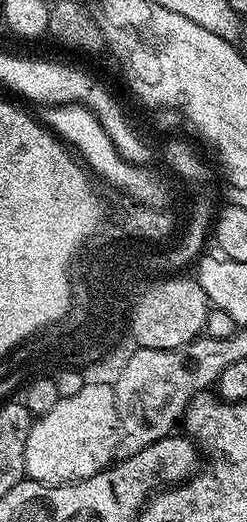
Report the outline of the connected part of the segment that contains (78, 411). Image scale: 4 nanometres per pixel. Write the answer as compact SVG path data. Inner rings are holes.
M106 384L84 385L82 392L74 396L60 398L50 412L39 415L33 421L26 436L24 453L24 473L31 481L45 482L48 486L62 486L65 482L81 482L83 478L94 476L99 470L107 470L113 465L120 444L120 421L116 411L116 392Z

